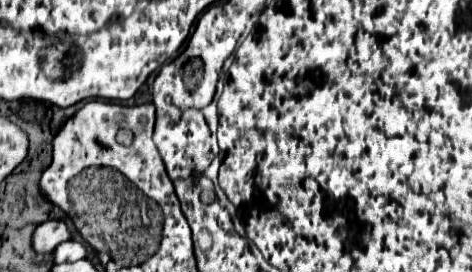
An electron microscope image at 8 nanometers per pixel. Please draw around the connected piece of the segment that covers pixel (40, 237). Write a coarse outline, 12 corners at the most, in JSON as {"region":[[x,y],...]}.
{"region":[[49,220],[33,230],[37,254],[51,254],[71,238],[65,220]]}

